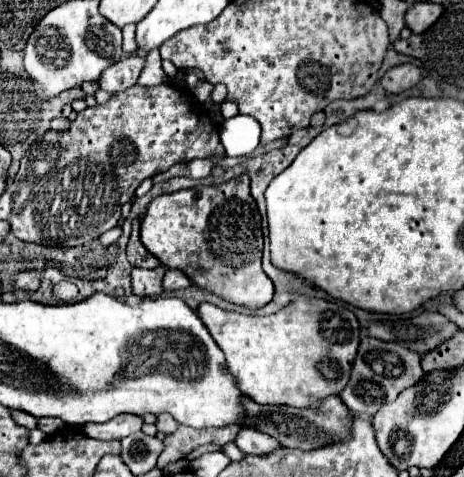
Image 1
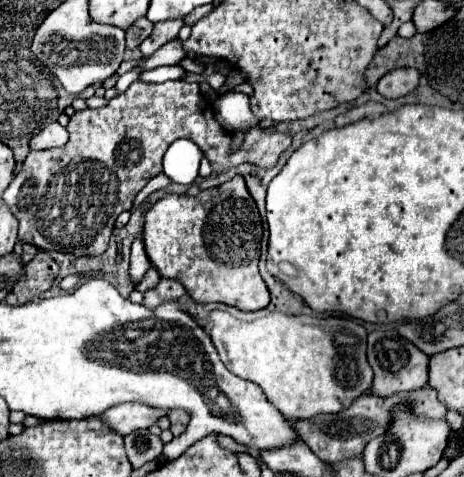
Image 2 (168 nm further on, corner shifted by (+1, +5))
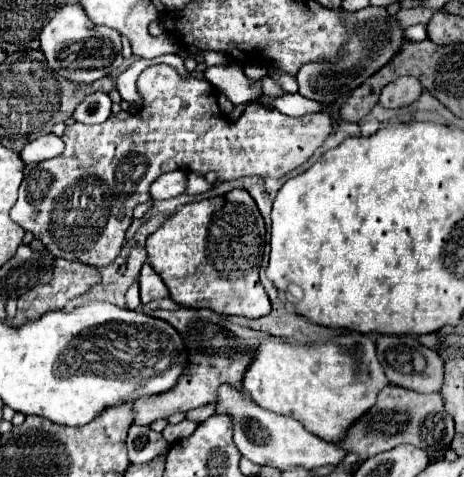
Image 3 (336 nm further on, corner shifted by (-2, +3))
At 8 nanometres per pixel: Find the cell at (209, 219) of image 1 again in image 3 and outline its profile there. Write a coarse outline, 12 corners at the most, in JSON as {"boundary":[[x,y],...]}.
{"boundary":[[246,190],[148,236],[176,304],[262,318],[264,218]]}

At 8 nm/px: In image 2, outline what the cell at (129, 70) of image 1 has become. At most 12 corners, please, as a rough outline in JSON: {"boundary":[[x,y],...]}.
{"boundary":[[179,40],[163,44],[137,70],[179,64],[185,54]]}

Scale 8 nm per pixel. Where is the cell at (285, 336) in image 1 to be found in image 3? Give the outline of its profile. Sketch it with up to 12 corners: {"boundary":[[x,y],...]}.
{"boundary":[[366,334],[266,340],[258,406],[340,442],[390,384]]}

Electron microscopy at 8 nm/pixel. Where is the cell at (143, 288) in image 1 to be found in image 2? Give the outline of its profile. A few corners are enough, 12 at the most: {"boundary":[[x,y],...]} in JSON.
{"boundary":[[153,266],[137,282],[139,292],[153,288],[159,282],[161,274]]}

